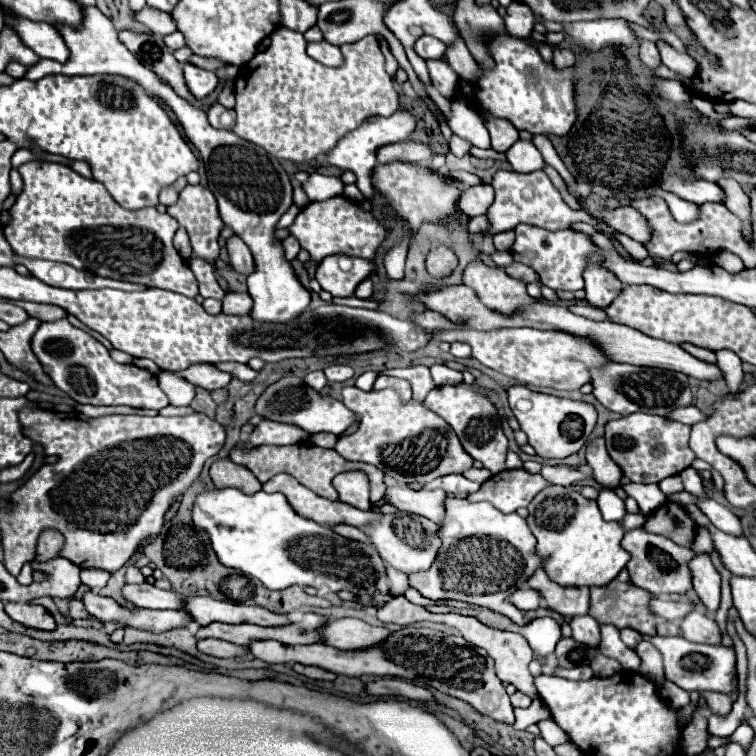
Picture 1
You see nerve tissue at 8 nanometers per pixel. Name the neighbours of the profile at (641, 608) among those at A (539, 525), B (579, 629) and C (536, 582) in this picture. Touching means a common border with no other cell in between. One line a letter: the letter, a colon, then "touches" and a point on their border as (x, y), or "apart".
A: touches (610, 580)
B: touches (594, 618)
C: touches (589, 599)

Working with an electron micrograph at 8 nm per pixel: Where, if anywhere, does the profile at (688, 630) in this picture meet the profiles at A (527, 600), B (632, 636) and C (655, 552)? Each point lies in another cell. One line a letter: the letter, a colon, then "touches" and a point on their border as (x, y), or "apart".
A: apart
B: apart
C: apart

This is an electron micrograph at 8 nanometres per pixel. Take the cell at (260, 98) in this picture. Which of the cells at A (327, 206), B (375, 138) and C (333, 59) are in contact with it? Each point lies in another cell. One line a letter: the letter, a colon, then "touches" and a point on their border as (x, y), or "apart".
A: apart
B: touches (359, 127)
C: touches (323, 63)

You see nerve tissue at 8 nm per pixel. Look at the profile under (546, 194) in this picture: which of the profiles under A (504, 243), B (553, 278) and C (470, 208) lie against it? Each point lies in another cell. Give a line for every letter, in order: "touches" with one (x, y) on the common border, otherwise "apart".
A: touches (503, 231)
B: touches (541, 227)
C: touches (493, 197)

